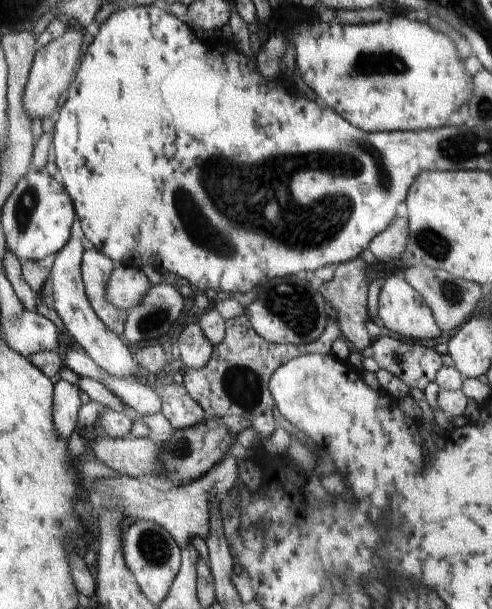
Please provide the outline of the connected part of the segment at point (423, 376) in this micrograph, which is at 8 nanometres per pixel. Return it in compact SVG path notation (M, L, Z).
M379 336L370 344L372 359L380 369L394 374L409 388L422 391L436 381L443 356L420 344L404 344L398 338Z

